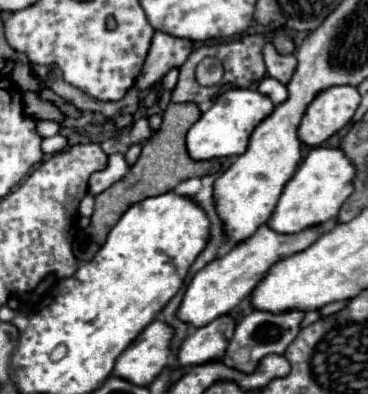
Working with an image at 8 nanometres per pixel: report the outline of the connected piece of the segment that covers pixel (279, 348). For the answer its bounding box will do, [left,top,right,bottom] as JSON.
[223,311,303,373]

